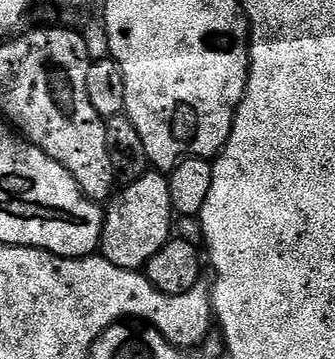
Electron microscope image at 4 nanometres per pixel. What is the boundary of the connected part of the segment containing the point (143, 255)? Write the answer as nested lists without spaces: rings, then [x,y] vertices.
[[[147,171],[131,185],[122,185],[105,206],[100,255],[108,259],[108,263],[116,263],[116,267],[141,270],[148,259],[152,259],[152,255],[156,255],[156,251],[164,247],[164,243],[172,240],[175,222],[176,214],[172,207],[167,174],[162,171]]]

